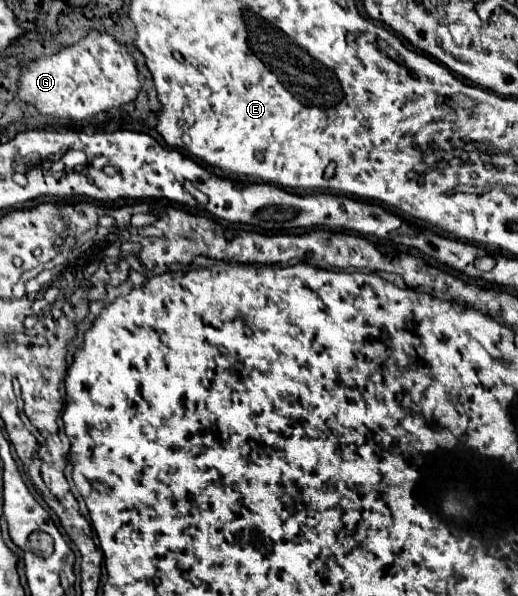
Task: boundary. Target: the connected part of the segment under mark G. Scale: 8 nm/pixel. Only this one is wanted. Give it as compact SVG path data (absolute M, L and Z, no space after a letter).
M90 29L78 43L26 63L18 77L16 95L40 115L80 123L110 109L124 109L138 97L142 85L136 59L128 53L126 45L110 33L102 35L100 31Z

